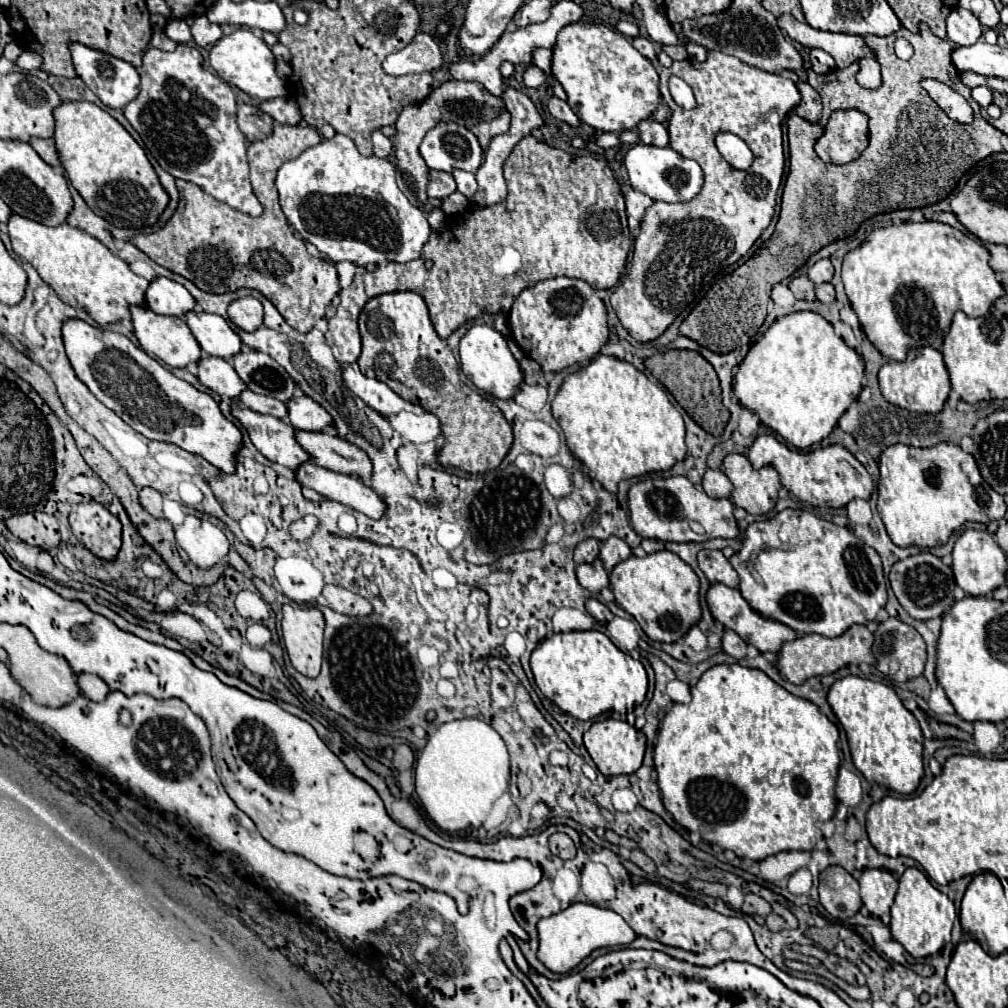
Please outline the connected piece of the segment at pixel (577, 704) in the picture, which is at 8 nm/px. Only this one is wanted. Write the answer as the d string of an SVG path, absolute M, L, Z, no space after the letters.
M600 631L554 633L544 639L530 657L538 689L568 715L588 721L604 711L626 715L646 697L648 677L644 665L620 651Z

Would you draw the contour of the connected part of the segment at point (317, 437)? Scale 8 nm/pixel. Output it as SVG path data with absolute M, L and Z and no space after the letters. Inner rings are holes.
M298 431L298 443L314 455L314 461L330 471L344 475L358 475L360 479L368 479L372 475L372 461L364 449L348 443L330 433L308 433Z

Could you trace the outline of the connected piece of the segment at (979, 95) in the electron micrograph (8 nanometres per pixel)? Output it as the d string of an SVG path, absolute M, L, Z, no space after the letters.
M986 85L974 87L974 89L972 89L972 97L980 103L980 107L988 107L988 105L992 103L992 89L986 87Z

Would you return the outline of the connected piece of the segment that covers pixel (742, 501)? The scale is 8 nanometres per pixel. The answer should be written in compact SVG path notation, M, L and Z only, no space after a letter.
M730 453L722 461L722 471L734 485L734 505L746 509L752 515L764 515L776 505L780 477L774 467L762 467L756 471L752 469L748 457Z

